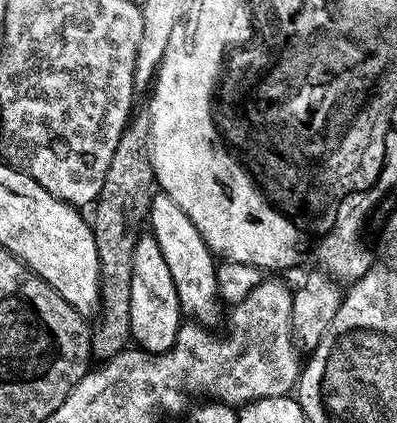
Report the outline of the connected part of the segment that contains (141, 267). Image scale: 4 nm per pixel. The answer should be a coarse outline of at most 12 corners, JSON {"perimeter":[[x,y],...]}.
{"perimeter":[[150,232],[133,248],[129,316],[138,349],[174,348],[173,272]]}

